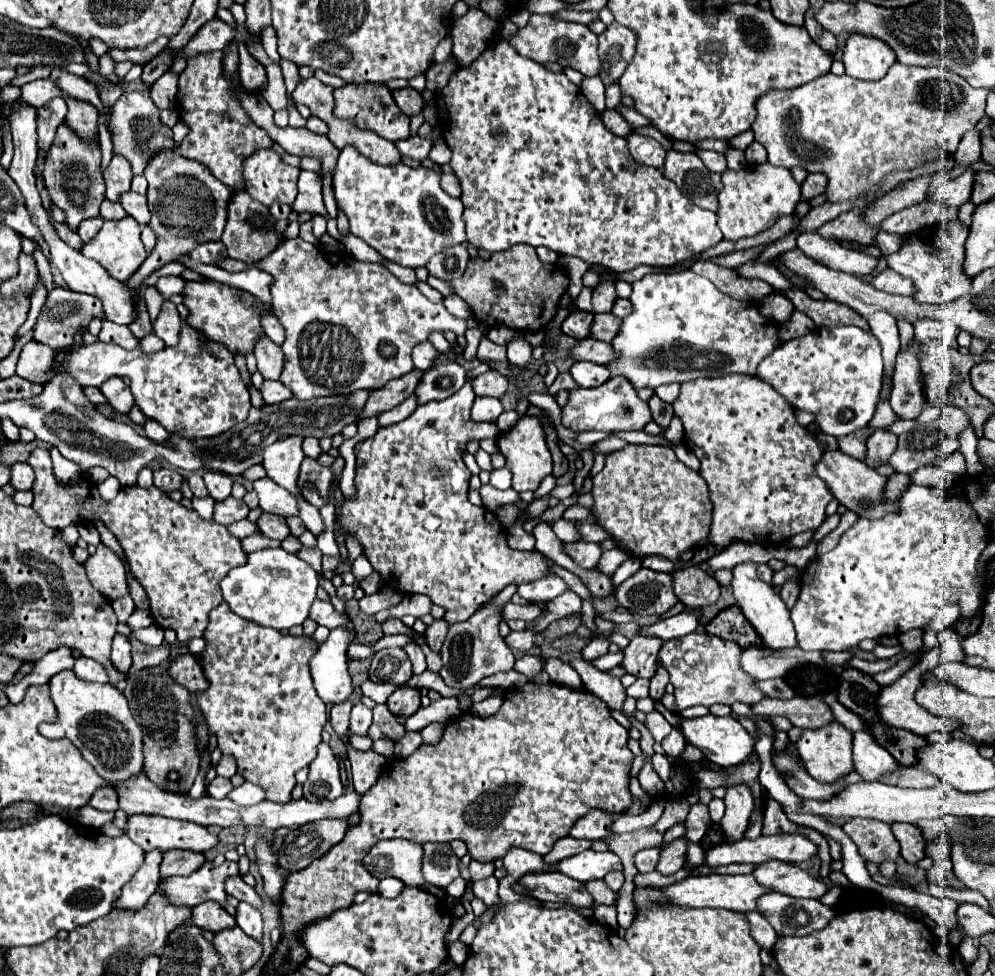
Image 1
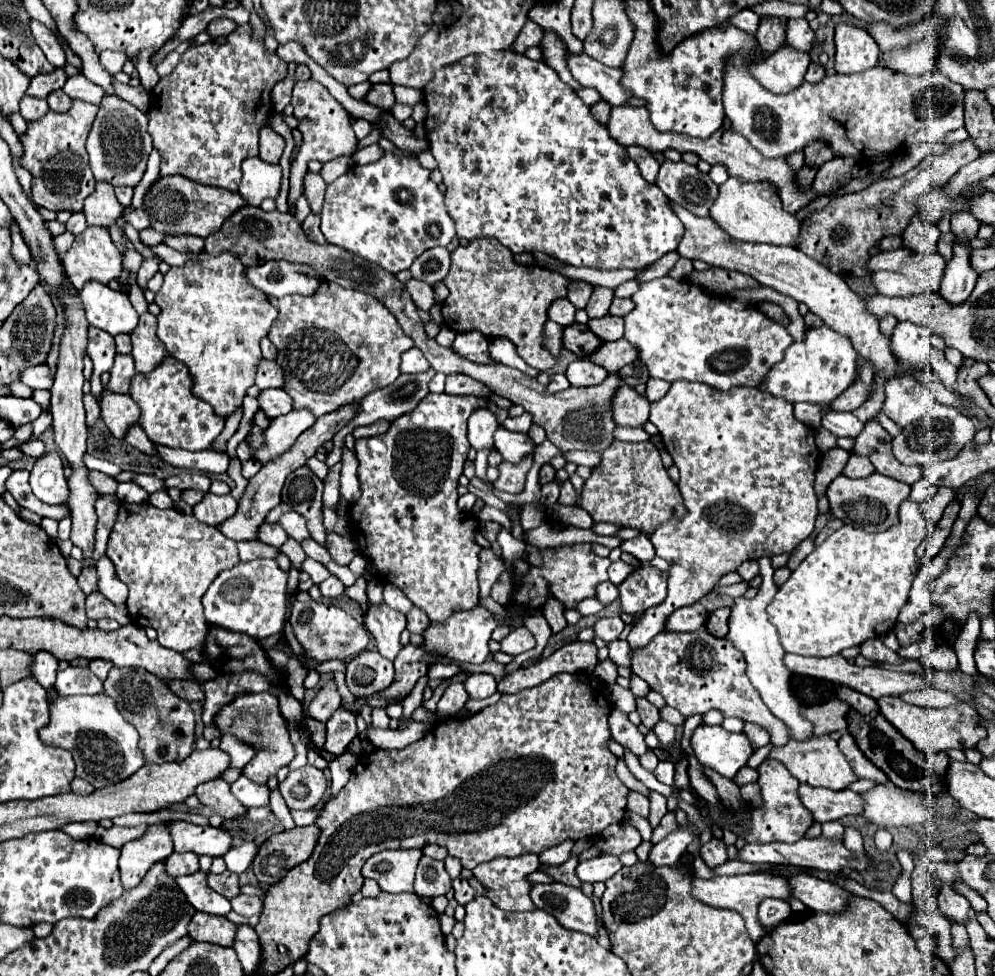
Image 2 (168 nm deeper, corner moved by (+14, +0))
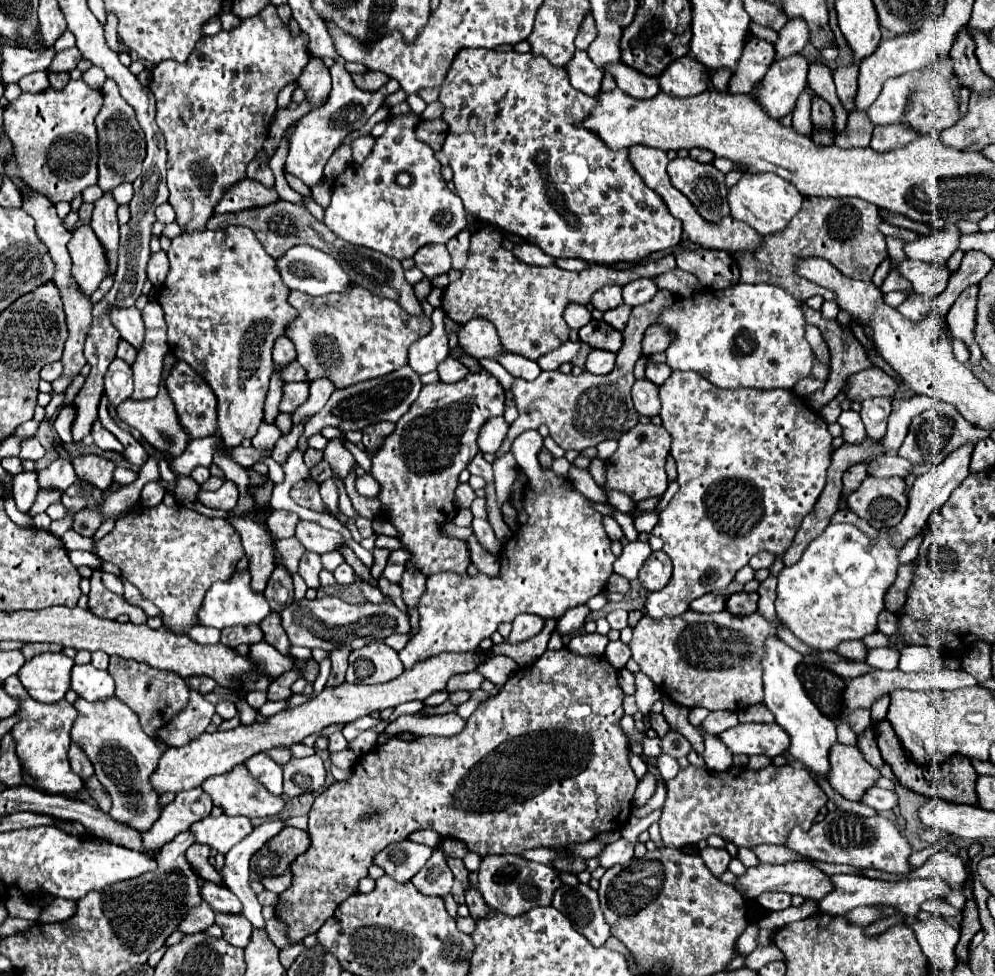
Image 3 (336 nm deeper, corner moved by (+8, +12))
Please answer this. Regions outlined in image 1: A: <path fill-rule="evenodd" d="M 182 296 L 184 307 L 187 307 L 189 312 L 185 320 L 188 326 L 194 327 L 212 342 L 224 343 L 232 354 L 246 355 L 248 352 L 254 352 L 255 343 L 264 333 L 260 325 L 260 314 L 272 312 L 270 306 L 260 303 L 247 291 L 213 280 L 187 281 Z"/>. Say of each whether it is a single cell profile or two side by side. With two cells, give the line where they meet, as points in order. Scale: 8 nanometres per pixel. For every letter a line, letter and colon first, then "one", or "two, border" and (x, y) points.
A: one

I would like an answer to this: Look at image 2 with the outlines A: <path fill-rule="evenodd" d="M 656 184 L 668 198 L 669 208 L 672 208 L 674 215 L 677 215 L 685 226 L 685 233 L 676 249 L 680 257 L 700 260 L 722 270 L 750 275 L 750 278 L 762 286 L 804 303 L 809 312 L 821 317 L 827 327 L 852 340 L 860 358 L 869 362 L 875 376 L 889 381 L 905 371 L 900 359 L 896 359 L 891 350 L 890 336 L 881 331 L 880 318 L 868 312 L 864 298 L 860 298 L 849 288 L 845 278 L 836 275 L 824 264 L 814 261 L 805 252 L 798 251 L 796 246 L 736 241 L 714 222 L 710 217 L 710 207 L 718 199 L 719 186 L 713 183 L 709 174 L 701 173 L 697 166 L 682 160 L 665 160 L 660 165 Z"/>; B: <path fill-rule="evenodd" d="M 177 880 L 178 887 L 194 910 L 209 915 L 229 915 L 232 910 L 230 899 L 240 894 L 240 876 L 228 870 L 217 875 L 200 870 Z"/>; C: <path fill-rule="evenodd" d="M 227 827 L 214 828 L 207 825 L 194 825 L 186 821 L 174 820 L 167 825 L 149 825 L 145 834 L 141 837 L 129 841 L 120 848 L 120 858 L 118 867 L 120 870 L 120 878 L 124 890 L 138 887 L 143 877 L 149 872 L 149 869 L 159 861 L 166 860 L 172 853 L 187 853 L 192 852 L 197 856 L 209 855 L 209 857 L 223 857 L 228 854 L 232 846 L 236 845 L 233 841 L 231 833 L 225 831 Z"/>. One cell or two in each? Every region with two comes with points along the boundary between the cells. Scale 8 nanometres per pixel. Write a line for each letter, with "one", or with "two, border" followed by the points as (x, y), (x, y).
A: two, border (668, 200), (684, 206), (698, 216), (709, 216)
B: two, border (206, 873), (207, 883), (229, 900)
C: two, border (167, 825), (166, 828), (169, 831), (174, 851)

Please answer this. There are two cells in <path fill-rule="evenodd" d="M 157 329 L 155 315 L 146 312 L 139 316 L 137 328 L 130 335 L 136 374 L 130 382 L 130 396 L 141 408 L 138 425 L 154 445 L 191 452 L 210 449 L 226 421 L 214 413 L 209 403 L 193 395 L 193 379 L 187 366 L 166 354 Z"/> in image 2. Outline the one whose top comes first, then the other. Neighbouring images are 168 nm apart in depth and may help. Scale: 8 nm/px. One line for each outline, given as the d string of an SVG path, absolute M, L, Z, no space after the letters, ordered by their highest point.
M146 312L139 316L137 328L131 334L135 374L149 373L167 356L165 345L157 335L158 323L155 315Z
M168 355L153 371L134 375L130 382L130 396L132 402L141 408L138 425L154 445L191 452L204 451L211 448L224 430L224 418L215 414L209 403L193 395L192 385L187 366Z

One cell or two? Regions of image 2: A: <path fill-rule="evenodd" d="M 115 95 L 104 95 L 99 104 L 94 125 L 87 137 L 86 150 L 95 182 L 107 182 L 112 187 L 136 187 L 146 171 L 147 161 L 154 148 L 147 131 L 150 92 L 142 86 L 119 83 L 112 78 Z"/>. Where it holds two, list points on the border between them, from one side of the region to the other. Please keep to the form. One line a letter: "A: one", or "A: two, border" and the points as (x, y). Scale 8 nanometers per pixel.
A: two, border (116, 94), (132, 103), (147, 114)

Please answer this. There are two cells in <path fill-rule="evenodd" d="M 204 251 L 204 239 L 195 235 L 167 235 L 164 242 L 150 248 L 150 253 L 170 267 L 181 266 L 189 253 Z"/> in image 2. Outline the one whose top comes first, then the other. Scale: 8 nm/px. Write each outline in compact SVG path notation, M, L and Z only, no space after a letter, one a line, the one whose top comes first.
M167 235L164 242L174 251L186 255L204 251L204 239L195 235Z
M161 242L161 244L154 245L150 248L150 253L153 253L153 256L156 256L159 261L164 261L170 267L181 266L188 260L188 256L186 254L178 253L168 247L165 242Z

